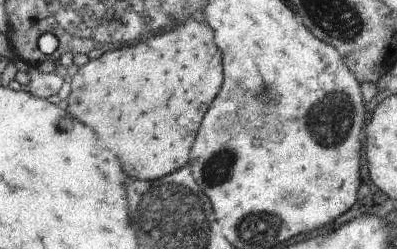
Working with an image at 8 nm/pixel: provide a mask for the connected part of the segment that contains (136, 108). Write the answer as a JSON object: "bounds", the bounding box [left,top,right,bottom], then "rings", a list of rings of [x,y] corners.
{"bounds":[66,18,223,180],"rings":[[[186,18],[181,26],[170,28],[173,30],[168,29],[135,46],[111,46],[111,52],[90,50],[89,61],[78,66],[72,76],[70,95],[66,98],[66,111],[93,128],[97,142],[111,150],[119,158],[123,172],[135,180],[159,180],[188,165],[199,124],[223,86],[221,52],[215,46],[211,27]]]}

